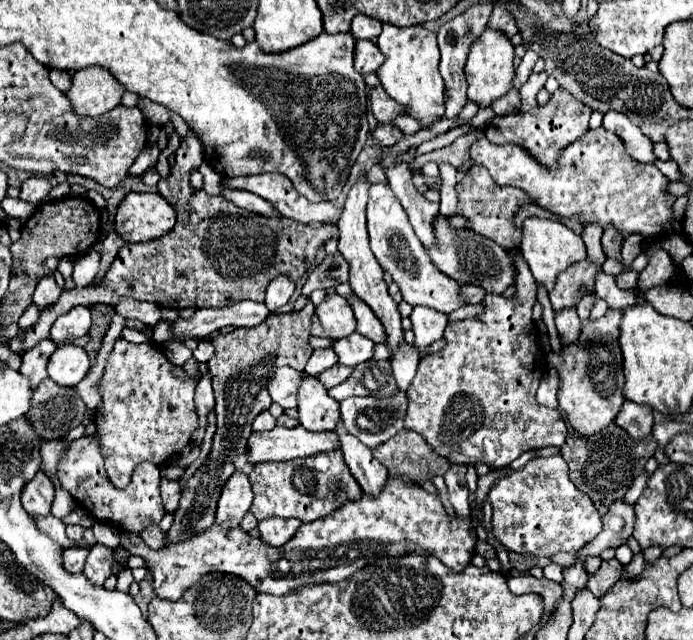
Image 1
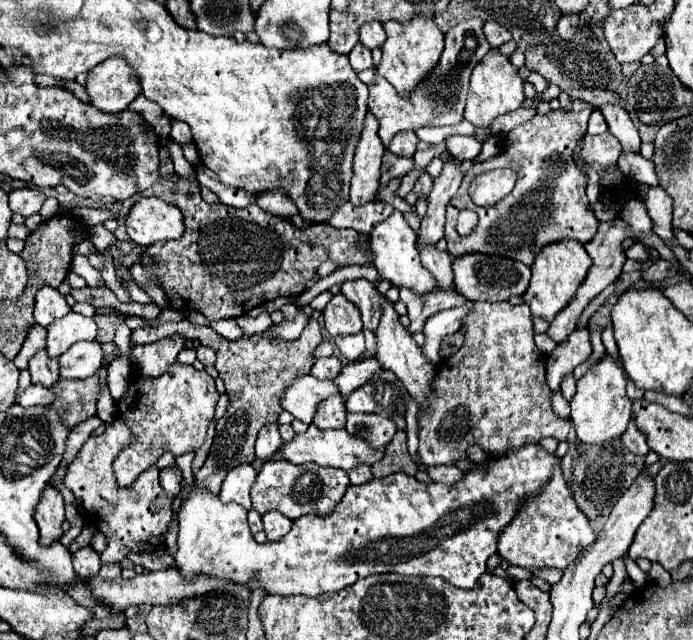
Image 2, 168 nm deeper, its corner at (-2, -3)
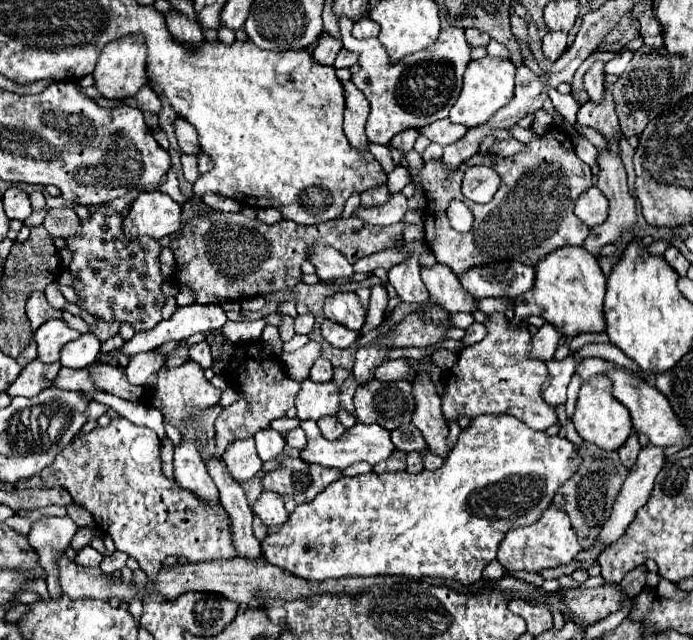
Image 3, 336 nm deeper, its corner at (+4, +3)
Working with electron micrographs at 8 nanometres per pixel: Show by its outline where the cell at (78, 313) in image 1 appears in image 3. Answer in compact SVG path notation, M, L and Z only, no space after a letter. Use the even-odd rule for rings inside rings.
M58 318L58 320L44 322L34 332L34 338L36 338L36 344L38 344L38 358L44 364L50 364L50 362L58 362L60 348L66 342L80 338L80 332L72 330L62 318Z

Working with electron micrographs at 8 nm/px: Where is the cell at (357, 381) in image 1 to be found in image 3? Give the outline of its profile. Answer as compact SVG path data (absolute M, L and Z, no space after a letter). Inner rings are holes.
M408 380L360 384L354 394L356 418L364 424L380 424L394 430L412 416L412 388Z

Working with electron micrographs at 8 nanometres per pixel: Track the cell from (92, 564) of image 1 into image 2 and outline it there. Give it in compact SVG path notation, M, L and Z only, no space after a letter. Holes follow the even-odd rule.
M114 420L108 424L102 436L90 436L88 442L80 448L78 456L68 464L64 486L72 490L76 500L88 512L88 524L94 524L100 532L106 534L108 546L100 554L102 562L120 562L130 552L152 552L166 554L166 534L168 526L174 518L172 500L162 492L158 482L158 468L152 465L136 478L130 488L120 488L114 476L112 462L118 452L132 442L132 432L122 420Z

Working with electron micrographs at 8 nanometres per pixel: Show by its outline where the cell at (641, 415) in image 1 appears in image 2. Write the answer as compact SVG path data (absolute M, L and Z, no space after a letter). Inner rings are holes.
M634 420L628 424L628 430L626 434L622 436L622 442L626 444L626 448L632 452L632 454L640 454L640 456L646 456L648 454L648 444L646 444L646 436L636 428Z

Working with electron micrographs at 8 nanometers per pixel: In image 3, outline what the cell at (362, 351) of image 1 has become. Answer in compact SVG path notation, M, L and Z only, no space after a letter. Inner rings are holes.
M324 320L324 324L322 324L320 330L322 330L324 340L328 344L336 346L336 348L348 348L358 338L358 334L354 330L348 330L342 324L336 324L332 320Z

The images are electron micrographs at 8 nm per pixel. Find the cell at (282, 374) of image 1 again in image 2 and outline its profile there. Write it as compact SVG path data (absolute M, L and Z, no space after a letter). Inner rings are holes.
M302 376L286 388L282 396L282 406L300 422L312 424L318 404L330 396L338 394L338 386L332 380L316 380L314 376Z

